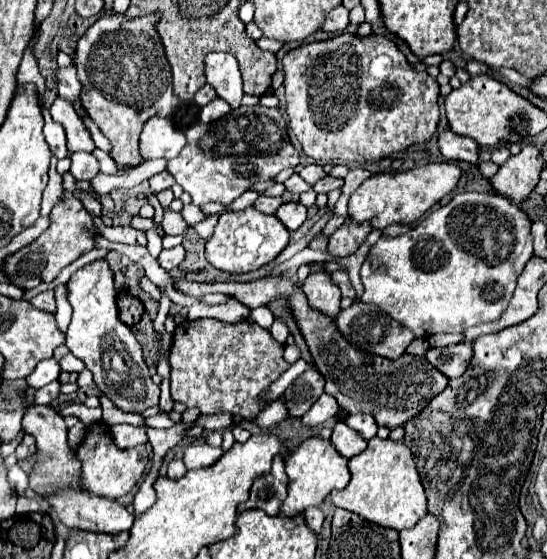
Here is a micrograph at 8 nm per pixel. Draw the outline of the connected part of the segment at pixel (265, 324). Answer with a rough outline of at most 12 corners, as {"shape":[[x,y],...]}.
{"shape":[[262,306],[250,312],[250,320],[270,330],[274,316]]}

